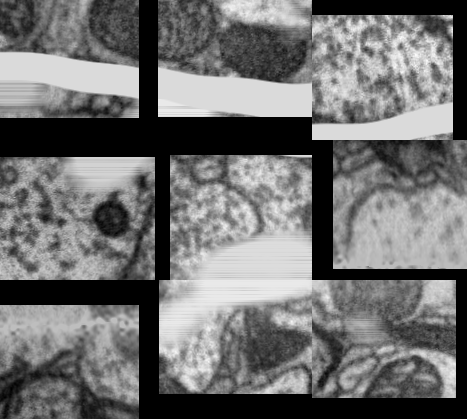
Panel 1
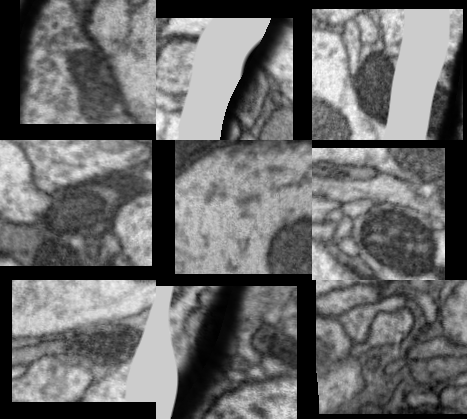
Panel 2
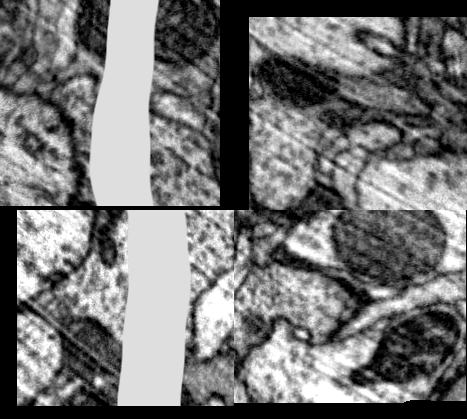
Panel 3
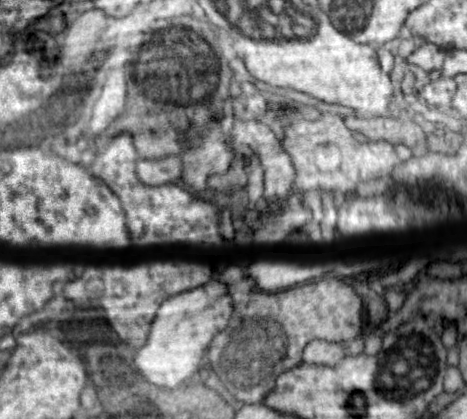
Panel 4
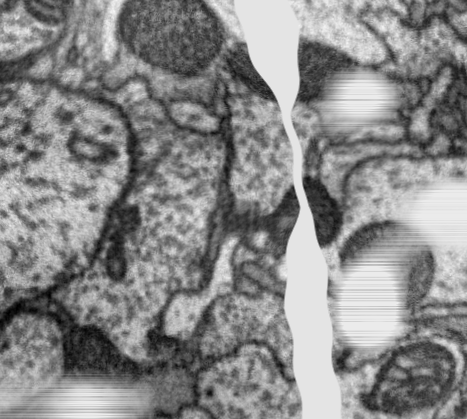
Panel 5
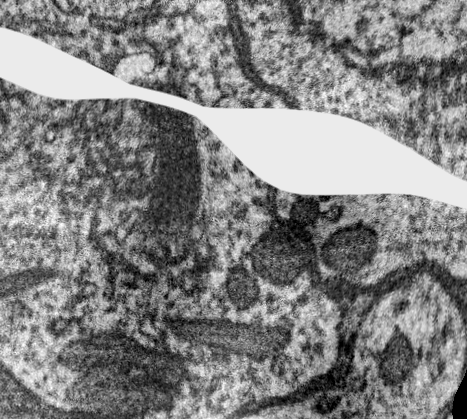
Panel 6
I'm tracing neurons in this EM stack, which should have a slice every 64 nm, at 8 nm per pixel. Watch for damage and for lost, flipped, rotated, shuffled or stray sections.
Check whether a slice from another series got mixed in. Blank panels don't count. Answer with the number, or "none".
6

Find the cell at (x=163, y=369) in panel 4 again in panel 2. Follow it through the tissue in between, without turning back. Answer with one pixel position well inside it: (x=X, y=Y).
(x=287, y=54)

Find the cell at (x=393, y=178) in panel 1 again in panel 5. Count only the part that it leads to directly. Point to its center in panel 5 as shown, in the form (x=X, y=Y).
(x=335, y=163)

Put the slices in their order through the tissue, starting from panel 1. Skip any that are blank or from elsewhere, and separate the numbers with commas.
1, 5, 3, 2, 4

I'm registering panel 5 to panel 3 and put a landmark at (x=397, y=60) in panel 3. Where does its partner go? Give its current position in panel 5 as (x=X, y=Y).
(x=410, y=54)

